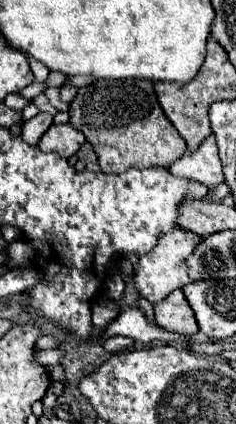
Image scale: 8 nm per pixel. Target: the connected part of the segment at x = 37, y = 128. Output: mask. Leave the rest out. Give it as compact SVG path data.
M39 113L33 119L25 121L23 123L23 131L21 131L23 141L29 143L29 145L37 145L41 135L51 127L51 123L53 123L53 117L47 115L47 113Z

